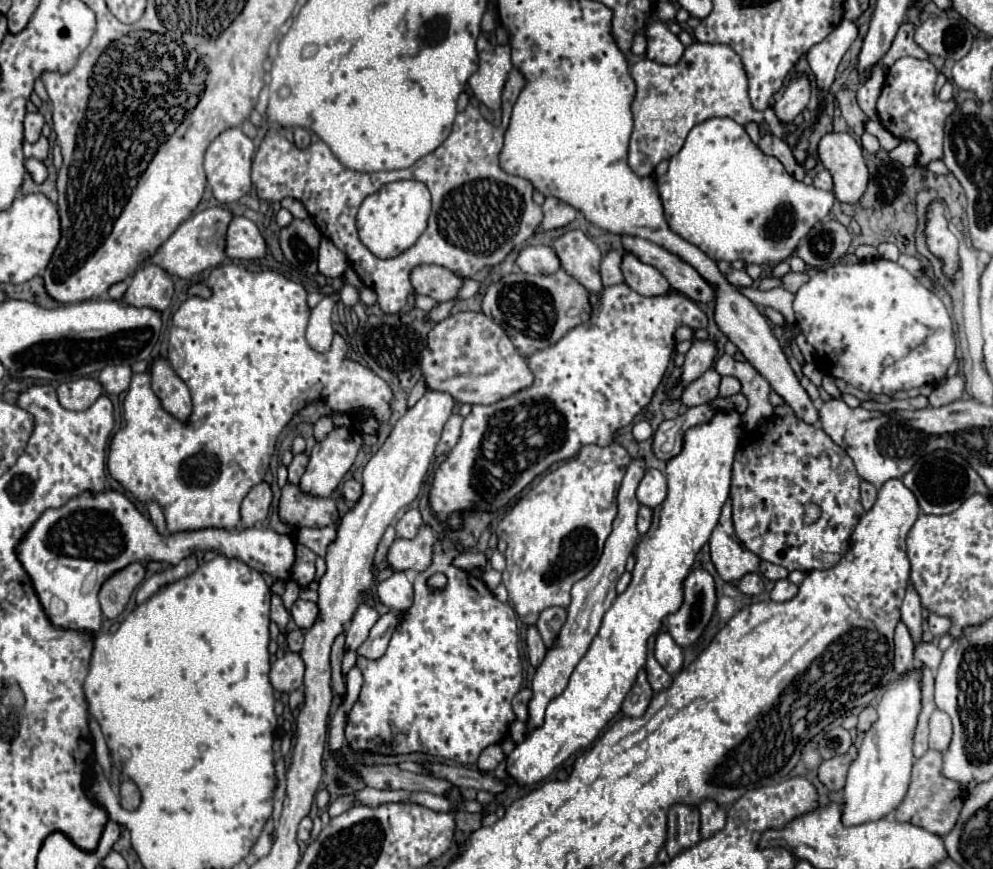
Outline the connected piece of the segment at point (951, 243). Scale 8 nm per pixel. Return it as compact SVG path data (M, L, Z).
M941 201L931 203L927 211L927 243L933 255L943 259L943 271L947 277L953 277L953 273L959 269L959 255L957 247L959 241L949 229L949 221L945 217L945 205Z

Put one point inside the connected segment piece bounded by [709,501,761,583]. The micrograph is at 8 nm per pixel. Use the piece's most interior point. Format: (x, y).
(732, 560)

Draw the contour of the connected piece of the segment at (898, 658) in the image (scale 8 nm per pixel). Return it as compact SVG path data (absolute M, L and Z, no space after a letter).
M899 623L895 629L895 673L897 675L905 675L909 669L915 667L913 649L915 647L913 647L907 627L903 623Z

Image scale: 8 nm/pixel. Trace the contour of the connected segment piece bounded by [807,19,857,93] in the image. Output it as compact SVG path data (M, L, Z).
M843 19L821 43L813 45L807 51L807 61L817 77L817 87L821 93L825 93L831 87L837 65L841 63L841 57L855 39L857 39L857 25L853 21Z

